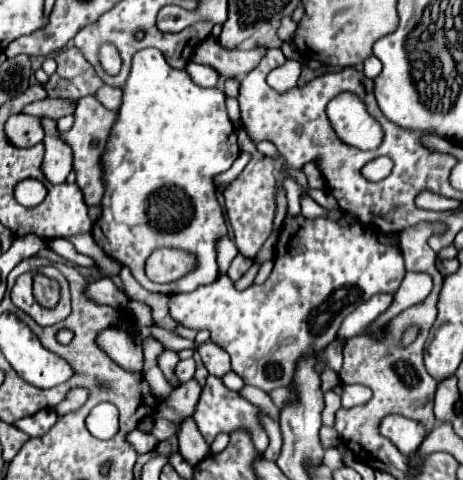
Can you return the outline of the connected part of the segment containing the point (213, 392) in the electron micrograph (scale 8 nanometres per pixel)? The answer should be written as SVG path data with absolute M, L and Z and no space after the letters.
M208 376L206 384L204 384L204 390L200 394L200 400L196 404L196 412L194 412L194 422L200 430L200 434L204 436L204 440L208 444L212 444L212 440L220 434L220 432L234 432L234 430L246 430L252 438L252 444L258 452L264 452L266 446L268 446L268 436L266 432L262 430L260 422L258 422L258 408L254 404L250 404L240 392L234 392L234 390L228 390L220 378L216 376Z

